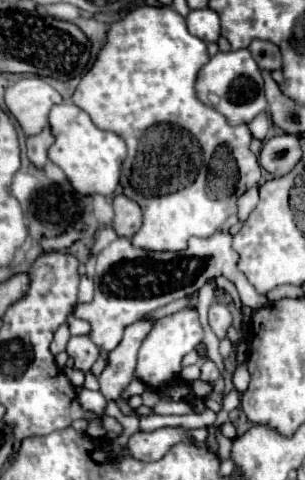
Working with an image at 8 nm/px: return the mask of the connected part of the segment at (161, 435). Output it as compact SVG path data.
M161 427L155 429L151 433L145 431L137 431L127 447L131 451L131 455L139 461L157 461L161 459L161 455L165 455L169 451L171 445L185 441L187 435L183 429L173 429L173 427Z

